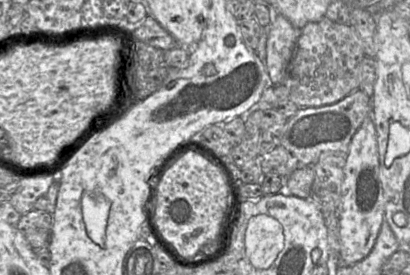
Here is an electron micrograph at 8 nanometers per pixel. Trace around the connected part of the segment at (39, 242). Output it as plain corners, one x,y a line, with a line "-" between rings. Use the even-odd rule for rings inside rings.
33,209
21,216
16,227
33,249
40,249
48,247
51,225
52,214

